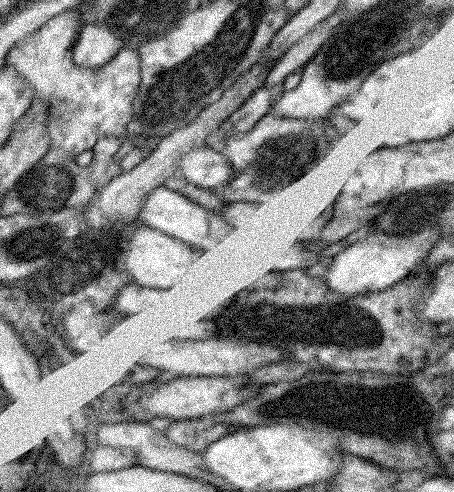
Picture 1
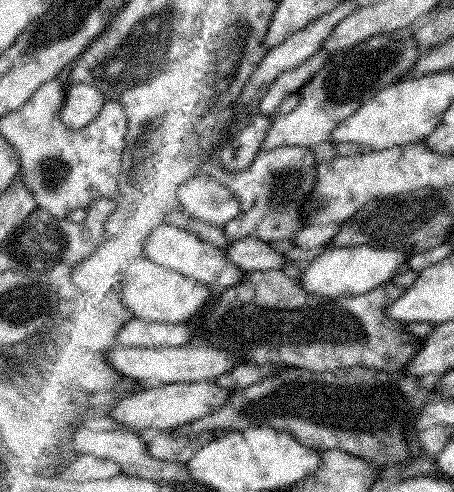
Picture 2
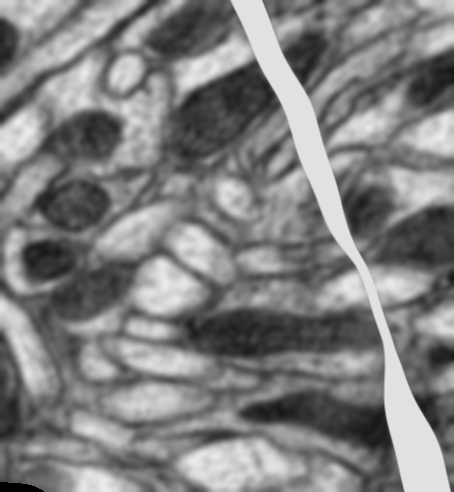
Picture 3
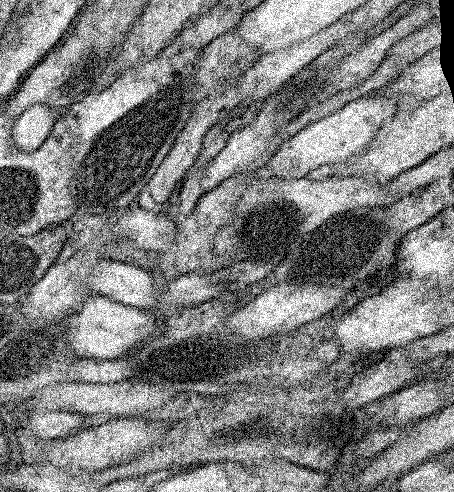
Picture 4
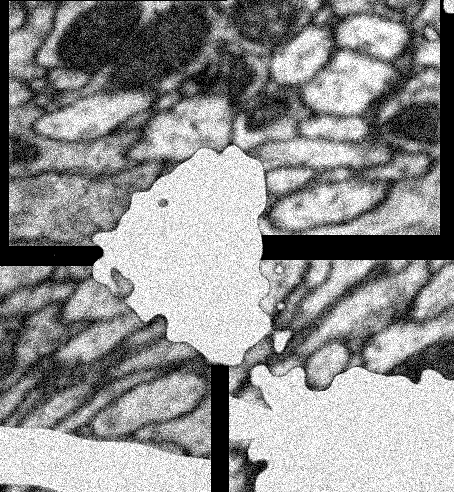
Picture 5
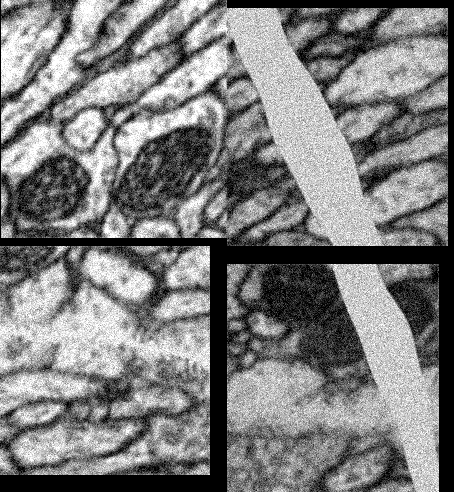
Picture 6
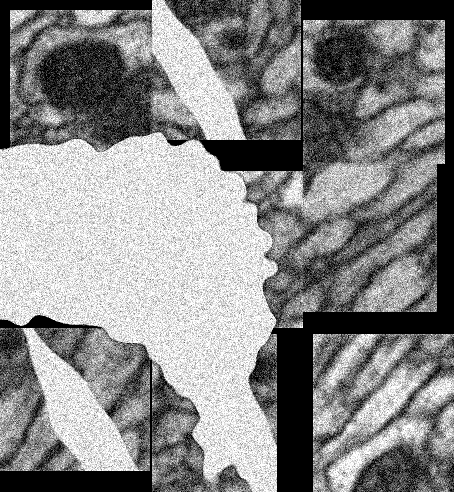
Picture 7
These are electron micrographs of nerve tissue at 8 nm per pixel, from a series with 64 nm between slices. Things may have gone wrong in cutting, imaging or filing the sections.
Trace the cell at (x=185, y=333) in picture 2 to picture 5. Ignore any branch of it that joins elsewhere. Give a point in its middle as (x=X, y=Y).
(x=345, y=130)

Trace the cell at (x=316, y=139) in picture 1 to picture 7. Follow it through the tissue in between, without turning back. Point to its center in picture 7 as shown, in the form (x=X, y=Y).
(x=293, y=69)

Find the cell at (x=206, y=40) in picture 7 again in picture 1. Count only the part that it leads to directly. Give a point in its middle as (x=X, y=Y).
(x=205, y=167)

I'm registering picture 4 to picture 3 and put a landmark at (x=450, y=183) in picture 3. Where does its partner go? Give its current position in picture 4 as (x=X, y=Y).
(x=348, y=186)

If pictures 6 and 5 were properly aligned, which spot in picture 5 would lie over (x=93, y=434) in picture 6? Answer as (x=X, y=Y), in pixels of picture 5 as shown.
(x=332, y=196)

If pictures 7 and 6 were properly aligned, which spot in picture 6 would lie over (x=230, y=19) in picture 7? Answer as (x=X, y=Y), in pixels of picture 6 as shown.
(x=159, y=221)

